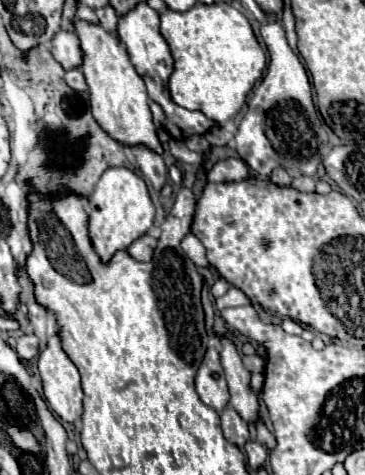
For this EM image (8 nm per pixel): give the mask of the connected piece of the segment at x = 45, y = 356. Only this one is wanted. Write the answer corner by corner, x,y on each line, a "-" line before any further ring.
57,331
49,337
47,349
39,355
39,373
43,379
43,395
49,403
49,409
63,421
75,423
83,413
81,375
75,363
63,351

